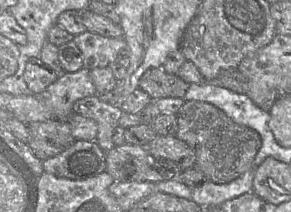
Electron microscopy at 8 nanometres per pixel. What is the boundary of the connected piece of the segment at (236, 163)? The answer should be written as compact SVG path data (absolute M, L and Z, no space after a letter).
M197 100L185 101L176 117L178 130L175 136L193 149L196 156L195 168L203 173L207 181L226 184L254 168L254 159L261 146L260 136L255 130L236 123L214 105Z

